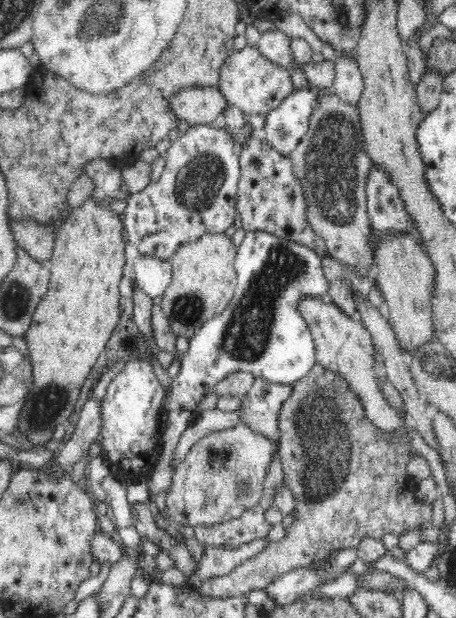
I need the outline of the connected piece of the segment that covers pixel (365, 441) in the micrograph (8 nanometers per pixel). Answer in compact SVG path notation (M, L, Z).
M316 363L310 372L304 377L298 380L298 382L292 385L293 391L291 395L284 401L281 406L278 424L279 424L279 440L278 440L278 455L279 462L283 466L283 482L290 487L294 499L296 499L296 506L294 510L294 522L290 524L291 528L286 529L287 536L279 542L270 543L267 548L264 548L256 557L246 560L244 564L236 566L232 572L228 572L224 576L213 577L202 582L198 589L198 595L202 599L228 599L232 596L248 596L251 590L264 590L270 582L273 582L278 576L291 572L292 570L304 567L308 568L314 561L321 559L327 559L330 554L343 550L348 547L357 547L361 540L364 538L374 538L381 541L383 535L386 533L392 533L396 536L403 535L404 533L412 530L421 530L421 532L430 527L432 522L432 506L422 504L414 494L406 496L408 492L408 473L406 472L406 464L409 462L409 442L407 442L407 436L402 436L400 440L394 440L394 442L387 442L382 431L378 427L374 426L363 414L363 407L361 402L355 394L347 386L347 381L339 376L337 372L332 372L327 368L324 368L321 364Z

